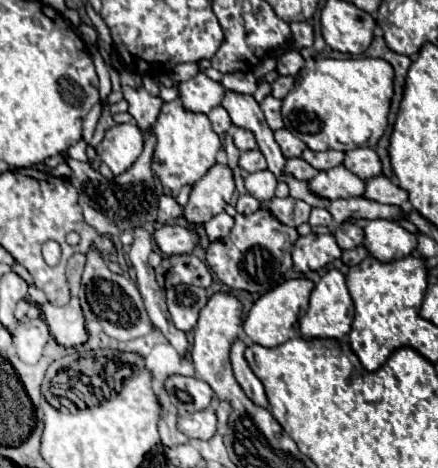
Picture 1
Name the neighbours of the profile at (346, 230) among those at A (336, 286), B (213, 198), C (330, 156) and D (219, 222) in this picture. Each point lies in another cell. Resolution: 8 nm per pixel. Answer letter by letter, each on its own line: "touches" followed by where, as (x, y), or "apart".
A: apart
B: apart
C: apart
D: apart

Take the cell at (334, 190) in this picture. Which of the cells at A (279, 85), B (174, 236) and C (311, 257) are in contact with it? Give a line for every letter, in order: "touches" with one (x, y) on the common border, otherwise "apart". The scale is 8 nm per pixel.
A: apart
B: apart
C: apart

